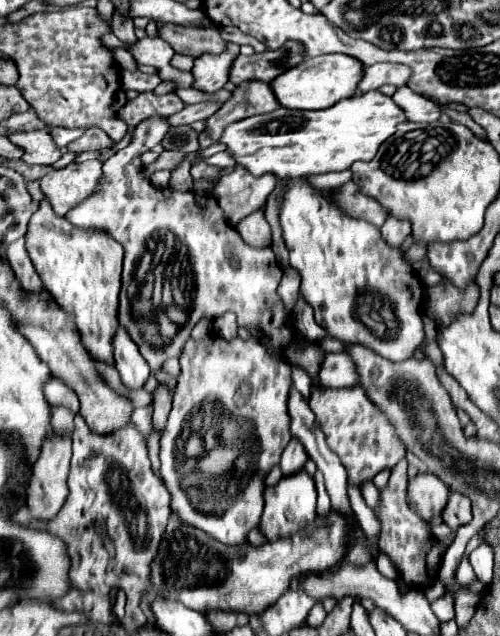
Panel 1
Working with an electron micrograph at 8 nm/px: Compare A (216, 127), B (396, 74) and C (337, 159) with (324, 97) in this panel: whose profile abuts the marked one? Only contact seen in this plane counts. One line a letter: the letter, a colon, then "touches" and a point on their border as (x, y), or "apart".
A: touches (275, 95)
B: touches (359, 79)
C: touches (320, 108)

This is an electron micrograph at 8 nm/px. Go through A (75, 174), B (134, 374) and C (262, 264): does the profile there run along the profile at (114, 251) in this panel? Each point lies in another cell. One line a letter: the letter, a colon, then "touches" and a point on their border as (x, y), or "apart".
A: touches (53, 209)
B: touches (113, 346)
C: touches (121, 263)

